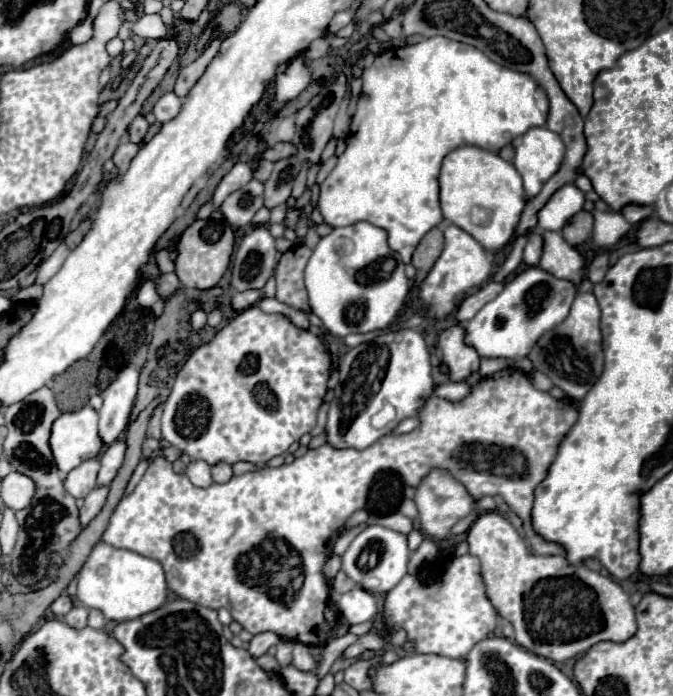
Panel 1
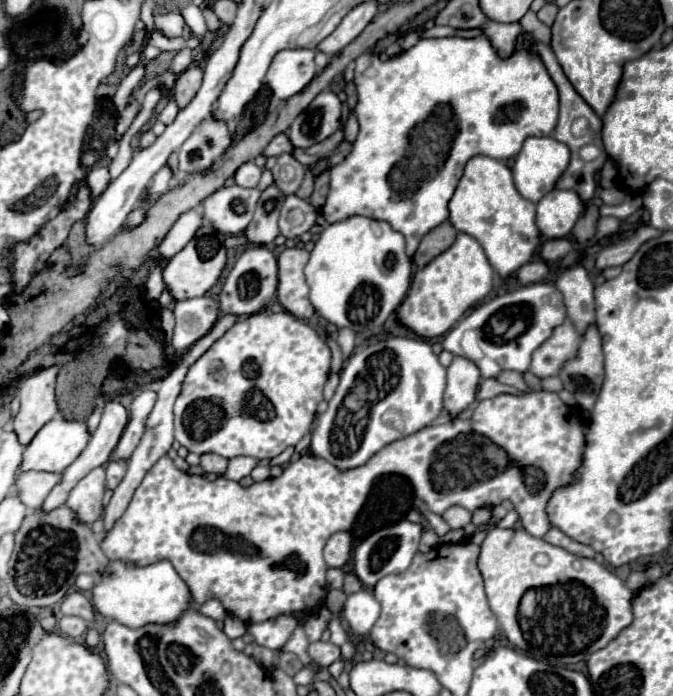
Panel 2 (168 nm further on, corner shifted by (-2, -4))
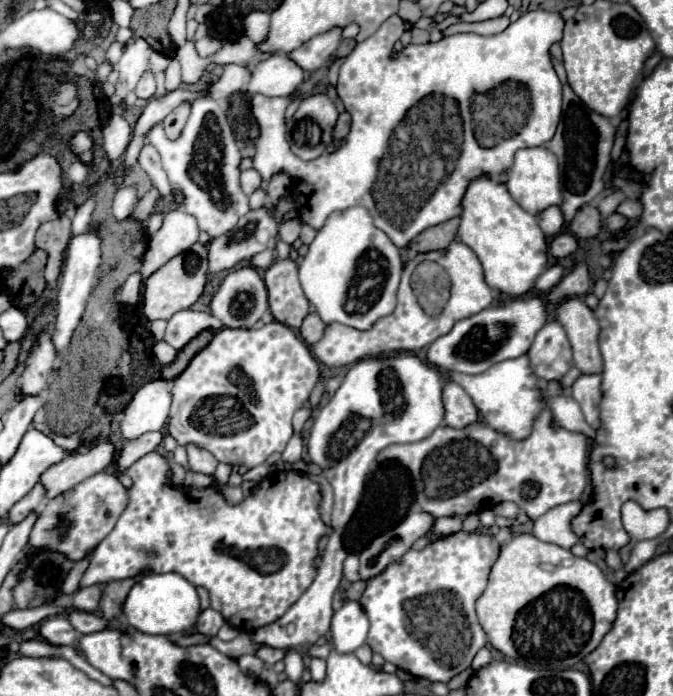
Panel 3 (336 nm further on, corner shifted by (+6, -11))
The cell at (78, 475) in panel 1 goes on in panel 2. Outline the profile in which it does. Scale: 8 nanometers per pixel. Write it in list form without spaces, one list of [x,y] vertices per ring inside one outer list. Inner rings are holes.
[[[93,469],[89,475],[85,475],[69,493],[69,499],[65,505],[77,515],[81,523],[95,523],[103,515],[103,495],[107,489],[105,481],[105,469]]]

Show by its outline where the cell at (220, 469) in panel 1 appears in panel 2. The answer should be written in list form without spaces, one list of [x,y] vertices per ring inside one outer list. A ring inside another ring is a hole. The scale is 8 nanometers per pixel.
[[[205,453],[205,455],[201,455],[201,467],[207,473],[223,475],[225,469],[227,469],[227,459],[221,457],[221,455],[215,455],[215,453]]]

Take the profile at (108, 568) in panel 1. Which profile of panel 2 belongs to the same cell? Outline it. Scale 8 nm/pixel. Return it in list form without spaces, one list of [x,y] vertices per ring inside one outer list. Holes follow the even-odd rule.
[[[111,561],[107,573],[95,579],[91,601],[95,605],[95,611],[103,617],[115,619],[131,629],[141,629],[151,623],[175,625],[191,605],[191,591],[169,561],[159,561],[147,567]]]

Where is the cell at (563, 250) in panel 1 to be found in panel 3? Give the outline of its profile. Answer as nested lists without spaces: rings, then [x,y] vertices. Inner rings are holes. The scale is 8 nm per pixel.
[[[571,296],[559,302],[557,320],[563,324],[569,336],[575,366],[585,374],[601,372],[603,360],[597,346],[599,324],[593,310],[583,302],[583,298]]]

